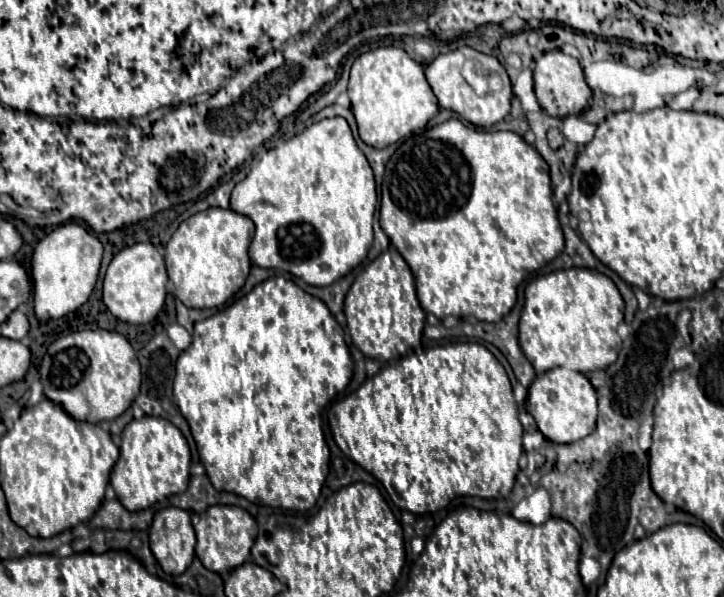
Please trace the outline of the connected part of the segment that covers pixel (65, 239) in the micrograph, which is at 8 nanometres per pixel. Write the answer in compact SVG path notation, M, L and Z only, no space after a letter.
M67 222L57 226L35 246L31 254L31 284L33 284L33 310L39 322L57 320L69 312L75 312L91 296L99 264L103 256L101 242L85 230L81 224Z

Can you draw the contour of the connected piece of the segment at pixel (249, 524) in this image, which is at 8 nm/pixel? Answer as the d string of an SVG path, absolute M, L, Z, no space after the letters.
M209 506L203 514L199 514L199 522L195 524L196 546L195 554L207 570L223 572L233 570L249 560L251 546L257 538L258 527L256 519L243 508L237 506Z

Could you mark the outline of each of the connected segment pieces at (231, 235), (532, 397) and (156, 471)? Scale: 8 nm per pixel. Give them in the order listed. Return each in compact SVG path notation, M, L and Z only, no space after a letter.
M207 208L185 220L171 236L165 252L169 280L175 286L175 296L187 308L217 308L223 306L243 284L251 270L249 244L255 224L233 210Z
M553 368L539 374L529 386L527 410L535 418L541 434L557 444L573 444L595 430L597 424L597 392L585 374L569 368Z
M143 416L141 420L131 420L123 430L121 456L111 472L111 486L119 502L131 510L139 512L167 496L181 494L188 488L191 454L187 440L165 418Z

